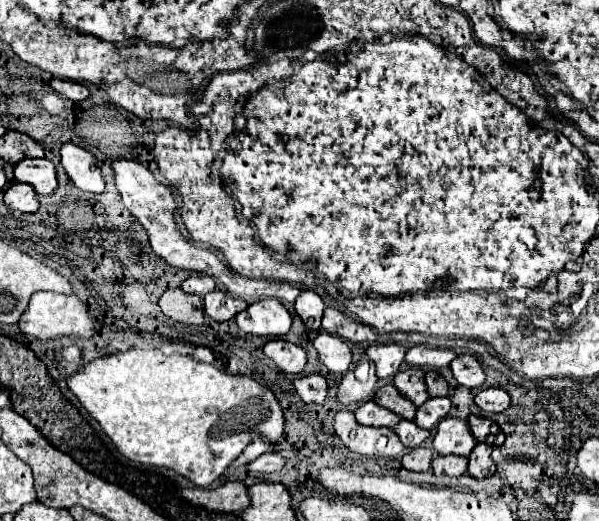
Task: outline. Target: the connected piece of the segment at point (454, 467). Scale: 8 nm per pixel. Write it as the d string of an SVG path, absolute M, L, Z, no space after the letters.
M435 456L431 466L437 476L461 476L467 470L467 458L465 456Z

